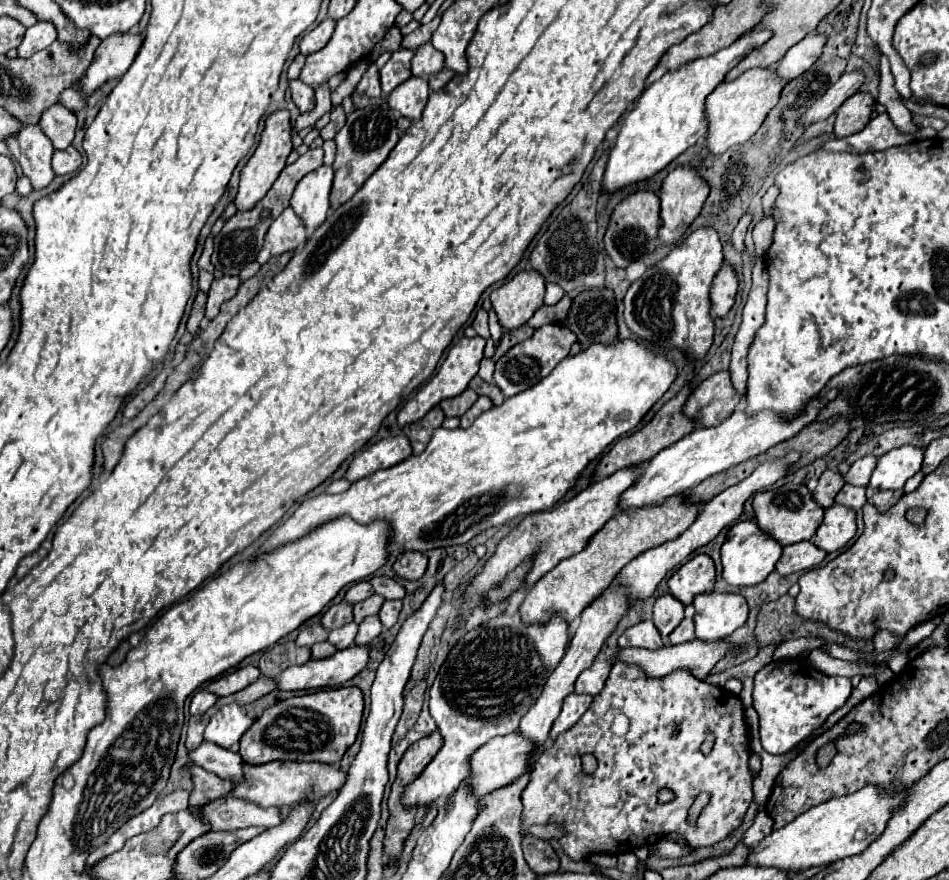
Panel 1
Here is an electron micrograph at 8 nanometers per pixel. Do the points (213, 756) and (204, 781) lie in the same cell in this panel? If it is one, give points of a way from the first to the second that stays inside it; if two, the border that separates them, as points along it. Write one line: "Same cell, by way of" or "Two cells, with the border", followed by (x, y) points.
Two cells, with the border (192, 763), (201, 766), (201, 768), (209, 772), (213, 772), (219, 778), (231, 780), (233, 784)

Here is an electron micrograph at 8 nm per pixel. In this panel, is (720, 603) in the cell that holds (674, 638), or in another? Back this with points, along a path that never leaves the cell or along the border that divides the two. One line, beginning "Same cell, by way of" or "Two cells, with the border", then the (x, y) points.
Two cells, with the border (692, 605), (696, 610), (694, 615), (696, 637)

